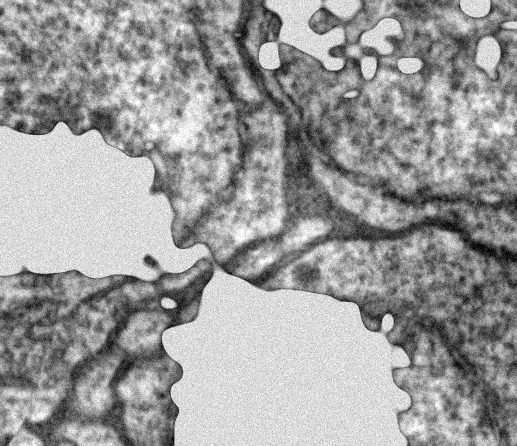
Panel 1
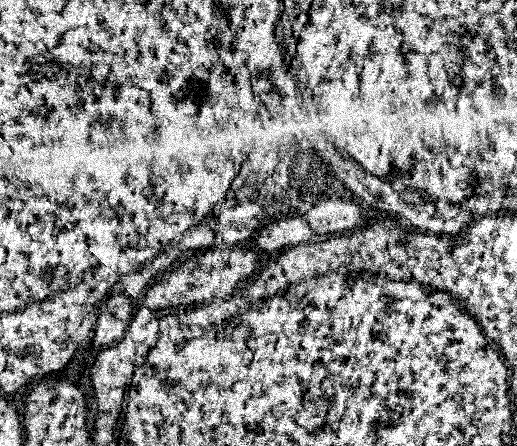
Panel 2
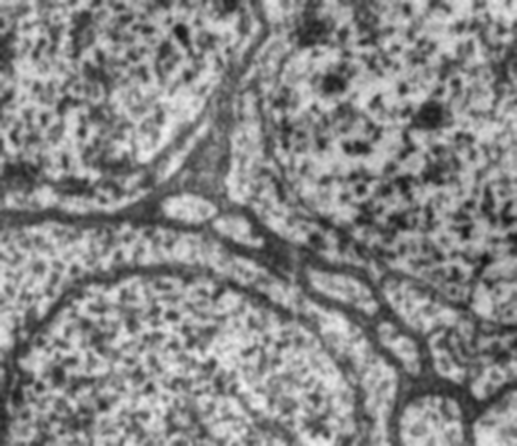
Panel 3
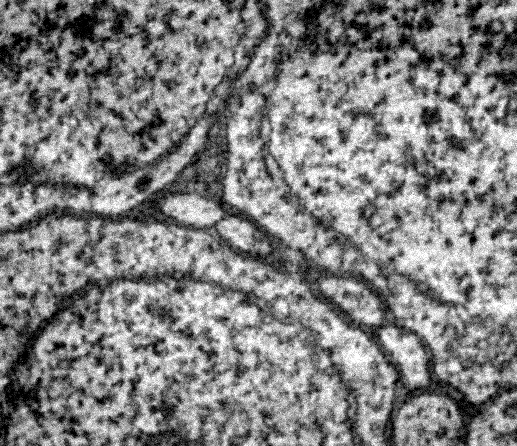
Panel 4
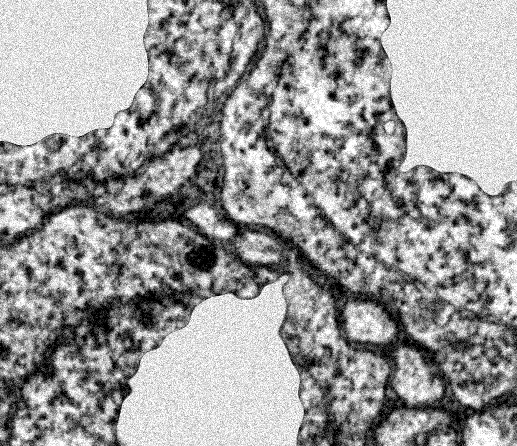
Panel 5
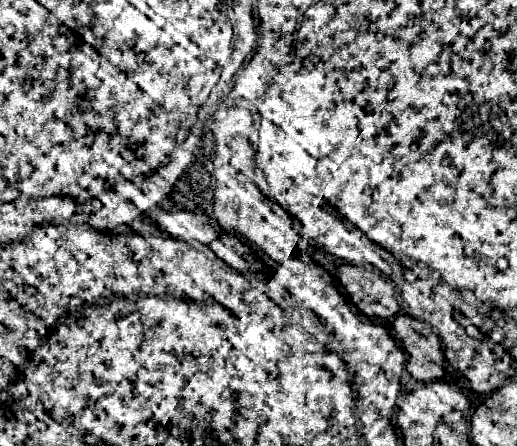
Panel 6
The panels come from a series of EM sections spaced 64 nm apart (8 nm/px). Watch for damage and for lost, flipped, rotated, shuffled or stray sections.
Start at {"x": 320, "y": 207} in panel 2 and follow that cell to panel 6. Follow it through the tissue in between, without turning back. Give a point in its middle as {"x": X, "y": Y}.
{"x": 188, "y": 226}

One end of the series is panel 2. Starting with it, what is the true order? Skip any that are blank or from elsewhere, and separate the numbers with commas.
2, 3, 4, 6, 1, 5

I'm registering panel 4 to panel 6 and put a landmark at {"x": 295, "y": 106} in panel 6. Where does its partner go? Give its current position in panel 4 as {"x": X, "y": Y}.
{"x": 305, "y": 92}

